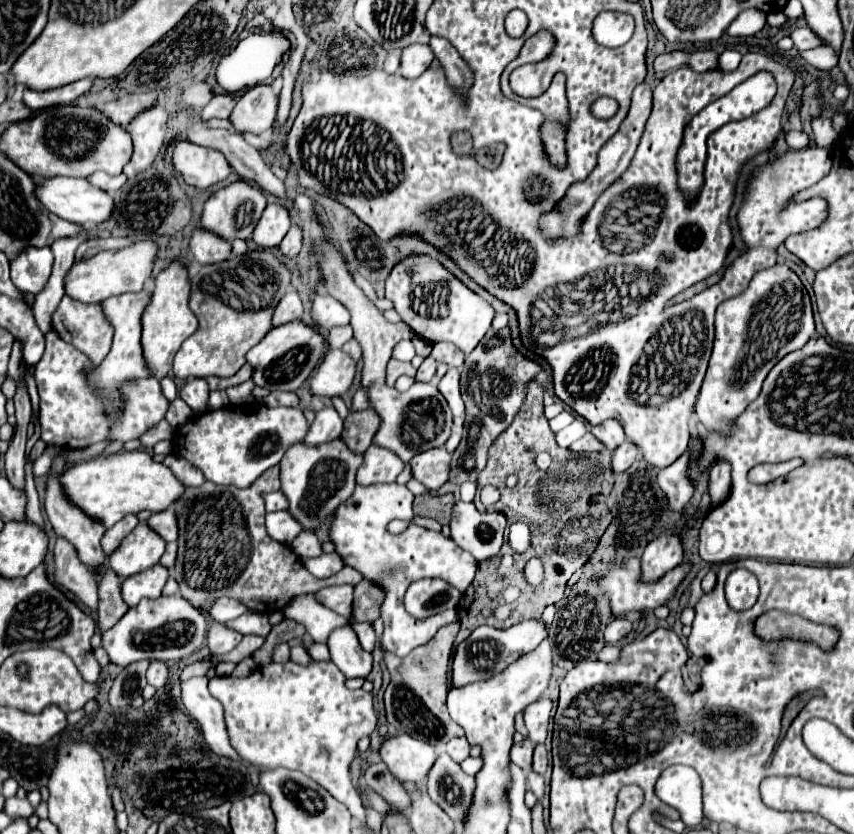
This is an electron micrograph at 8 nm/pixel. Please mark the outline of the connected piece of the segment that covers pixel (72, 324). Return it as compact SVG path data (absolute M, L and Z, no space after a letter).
M65 295L56 309L58 312L63 314L58 317L61 327L55 327L52 318L53 329L99 365L109 353L113 339L113 327L109 327L109 321L101 311L101 303L87 305Z

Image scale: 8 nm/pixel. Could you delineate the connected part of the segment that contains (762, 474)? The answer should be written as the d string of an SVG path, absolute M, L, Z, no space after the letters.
M793 459L793 461L785 461L785 463L765 463L765 465L757 465L749 471L749 481L751 483L769 483L781 475L787 475L791 469L799 467L803 461L801 459Z

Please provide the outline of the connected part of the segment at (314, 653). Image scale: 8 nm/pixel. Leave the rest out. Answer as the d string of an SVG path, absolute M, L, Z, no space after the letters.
M311 643L311 645L307 647L307 653L309 653L313 659L319 659L319 661L329 659L329 649L327 649L327 645L323 645L323 643Z

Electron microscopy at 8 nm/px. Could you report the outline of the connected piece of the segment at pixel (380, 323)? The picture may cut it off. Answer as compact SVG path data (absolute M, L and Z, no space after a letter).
M317 205L319 217L323 221L323 227L319 231L319 239L323 241L323 261L321 261L321 273L325 279L325 287L329 295L333 295L337 301L341 301L347 311L351 313L351 327L355 331L355 339L359 341L363 349L363 369L361 369L361 387L367 389L369 405L375 409L375 413L381 419L381 425L373 437L373 441L383 447L393 451L395 455L401 457L401 461L409 461L417 453L423 453L427 449L435 449L445 445L445 441L451 435L451 411L449 405L445 403L445 397L439 393L439 389L431 383L413 383L413 387L405 393L399 393L397 389L389 387L385 383L386 366L391 358L395 343L401 339L411 339L413 329L409 329L405 323L391 323L383 317L383 313L363 295L363 291L353 283L353 277L347 271L345 257L339 249L339 243L333 237L333 231L327 223L327 217L323 209Z

